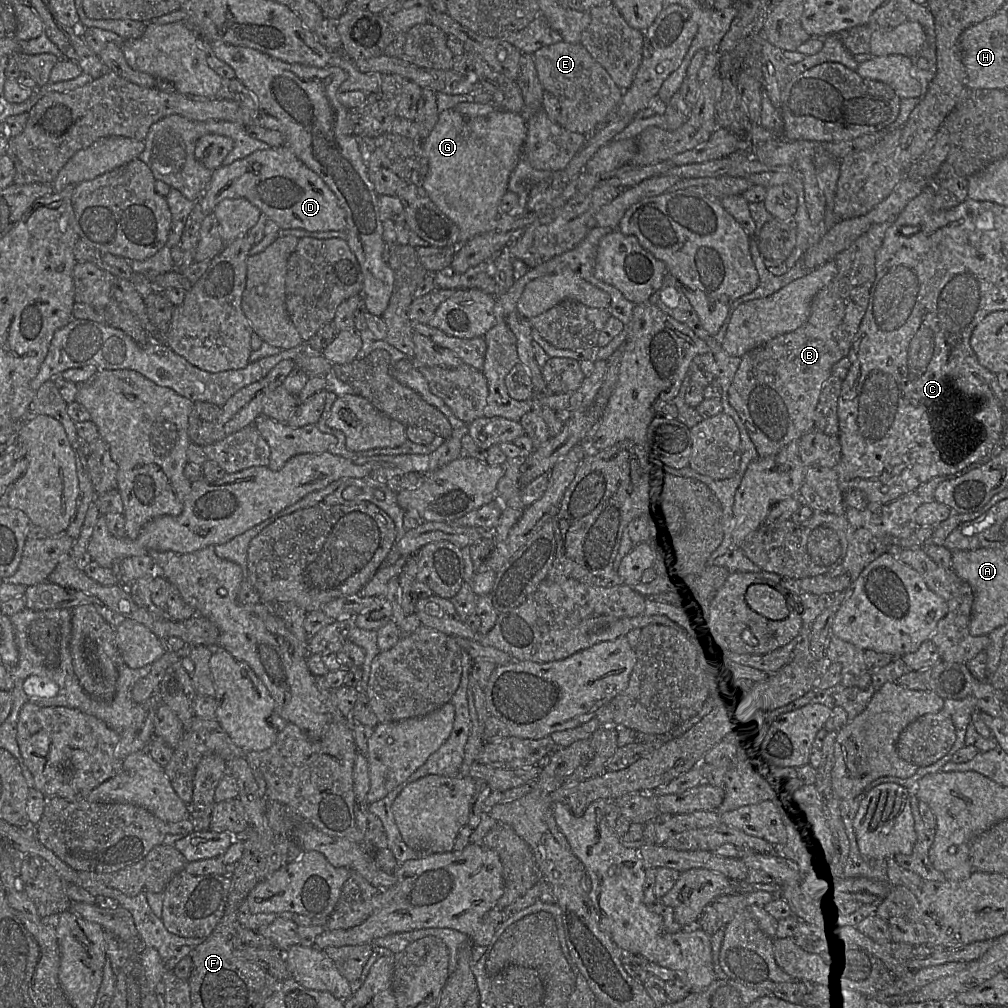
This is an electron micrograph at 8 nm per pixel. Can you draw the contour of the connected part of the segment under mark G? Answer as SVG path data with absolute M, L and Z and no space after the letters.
M454 109L439 114L430 135L423 141L423 152L429 171L422 184L430 200L460 230L460 244L471 238L495 230L498 207L508 191L511 173L521 159L526 138L526 120L523 115L496 109L484 117L465 119Z

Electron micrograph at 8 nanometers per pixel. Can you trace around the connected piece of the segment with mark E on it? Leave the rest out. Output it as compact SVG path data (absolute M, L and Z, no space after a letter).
M560 41L544 46L532 55L544 91L552 93L559 101L558 124L562 128L589 135L611 118L612 111L621 100L623 90L581 43Z

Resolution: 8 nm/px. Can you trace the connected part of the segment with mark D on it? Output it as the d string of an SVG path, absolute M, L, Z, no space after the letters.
M287 146L255 151L214 170L200 198L204 214L210 214L217 204L228 198L247 199L269 220L277 223L281 230L345 231L347 226L345 212L335 194Z

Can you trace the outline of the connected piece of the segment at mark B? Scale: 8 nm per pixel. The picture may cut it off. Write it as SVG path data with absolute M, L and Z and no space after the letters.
M883 222L872 225L847 249L836 255L833 261L837 267L837 274L815 295L811 302L809 317L802 326L769 340L741 357L739 367L728 389L728 399L741 417L759 457L778 453L790 442L800 440L804 434L815 427L814 412L822 387L832 375L833 365L848 356L866 313L870 291L876 277L876 253L883 243L885 232L890 224L891 222Z

